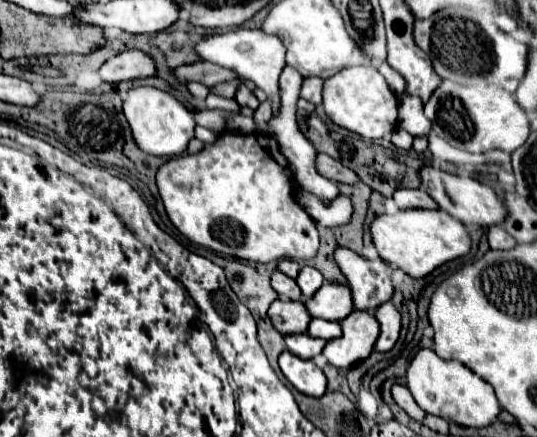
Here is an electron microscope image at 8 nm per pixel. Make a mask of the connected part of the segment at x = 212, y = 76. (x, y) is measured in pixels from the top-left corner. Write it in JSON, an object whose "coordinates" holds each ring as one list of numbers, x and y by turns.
{"coordinates":[[195,62,195,64,185,64,173,70,177,74,177,78,181,82,203,82,205,86,213,88,215,84,221,82,231,82,231,80,239,80,239,76,233,70,221,68,217,64,211,62]]}

